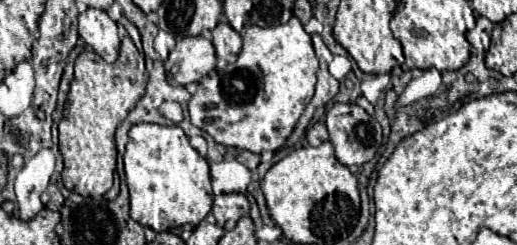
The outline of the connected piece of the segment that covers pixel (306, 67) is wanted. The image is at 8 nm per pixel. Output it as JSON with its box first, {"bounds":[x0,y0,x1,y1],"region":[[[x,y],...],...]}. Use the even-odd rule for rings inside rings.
{"bounds":[191,17,319,153],"region":[[[291,17],[289,23],[277,27],[251,25],[243,35],[241,55],[235,63],[228,64],[221,75],[221,93],[201,97],[201,91],[197,91],[191,97],[191,123],[207,131],[215,143],[247,149],[253,153],[273,153],[291,135],[305,105],[311,101],[317,67],[319,63],[311,45],[311,37],[305,33],[297,17]],[[261,63],[267,63],[267,69],[285,71],[285,85],[281,83],[281,73],[277,73],[277,93],[265,85]]]}

